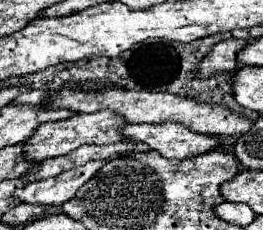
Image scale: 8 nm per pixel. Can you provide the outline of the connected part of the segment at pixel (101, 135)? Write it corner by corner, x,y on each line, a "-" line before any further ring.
112,111
74,113
70,119
62,119
62,121
54,121
54,123
42,123
42,127
38,127
38,131
34,131
34,135
24,141
24,157
30,161
42,161
48,157
66,155
84,143
96,143
96,145
116,143
122,139
122,133
120,133
122,125
124,125
124,121
118,119

